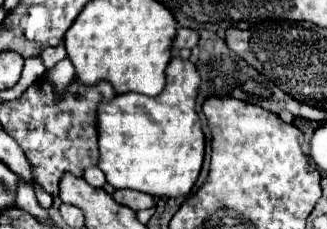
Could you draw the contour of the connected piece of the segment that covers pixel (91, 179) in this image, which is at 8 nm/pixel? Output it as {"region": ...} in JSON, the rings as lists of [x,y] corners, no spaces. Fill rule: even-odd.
{"region":[[[90,167],[90,169],[84,173],[84,179],[86,179],[90,185],[94,185],[94,187],[102,187],[102,185],[106,183],[106,177],[104,177],[104,173],[102,173],[98,167]]]}

